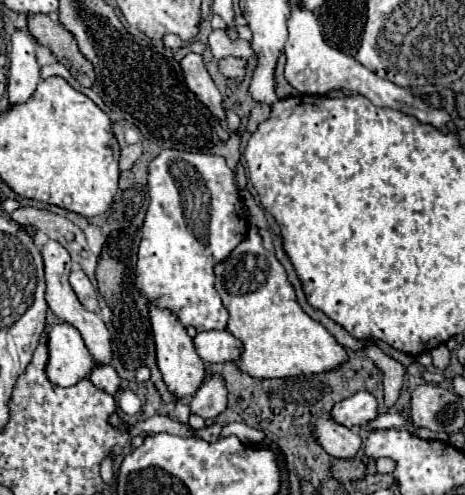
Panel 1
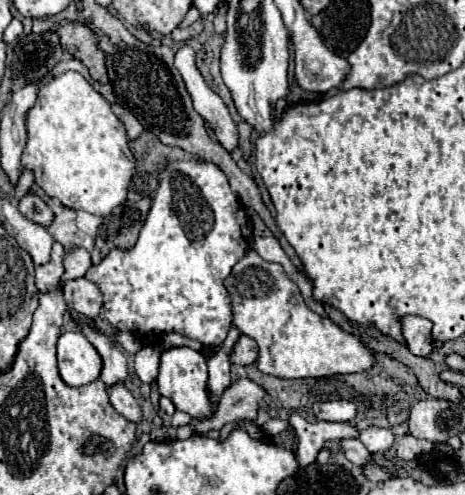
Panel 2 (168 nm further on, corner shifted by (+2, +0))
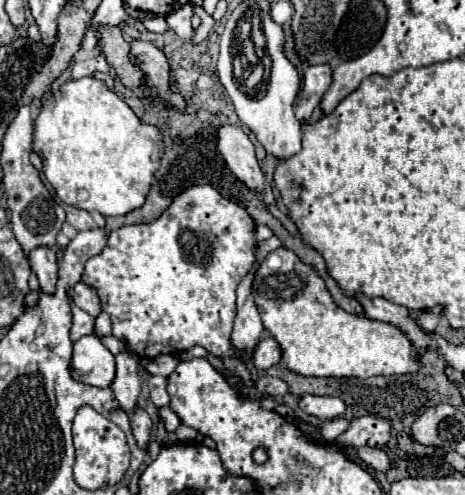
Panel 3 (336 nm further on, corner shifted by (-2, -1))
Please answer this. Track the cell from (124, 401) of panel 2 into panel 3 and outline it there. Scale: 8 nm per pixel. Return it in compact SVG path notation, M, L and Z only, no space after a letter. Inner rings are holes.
M134 409L134 413L130 415L130 425L132 425L132 433L138 441L138 447L146 449L148 439L150 439L150 431L152 431L152 419L144 409Z

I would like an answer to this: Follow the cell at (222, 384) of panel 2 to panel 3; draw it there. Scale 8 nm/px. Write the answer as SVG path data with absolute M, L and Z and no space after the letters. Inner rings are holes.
M258 263L252 267L252 271L238 285L238 299L236 299L238 311L236 311L236 319L234 319L232 345L234 345L234 351L242 351L242 353L252 351L252 347L260 341L260 337L264 337L260 313L252 301L252 295L250 295L250 285L252 285L256 267L258 267Z

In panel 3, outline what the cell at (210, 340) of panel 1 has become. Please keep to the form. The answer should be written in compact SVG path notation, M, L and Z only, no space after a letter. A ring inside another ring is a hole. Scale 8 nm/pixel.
M264 337L256 343L252 363L256 369L268 369L280 361L280 347L272 337Z

